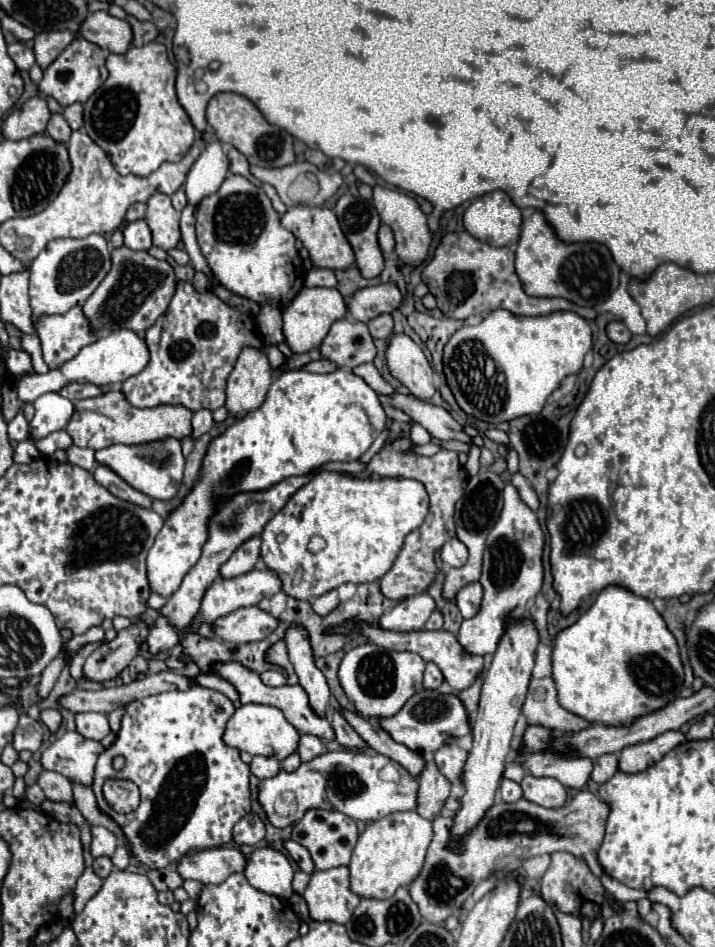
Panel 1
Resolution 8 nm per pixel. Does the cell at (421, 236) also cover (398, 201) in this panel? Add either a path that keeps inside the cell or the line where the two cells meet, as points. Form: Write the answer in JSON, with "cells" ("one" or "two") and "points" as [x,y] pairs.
{"cells":"one","points":[[411,216]]}

